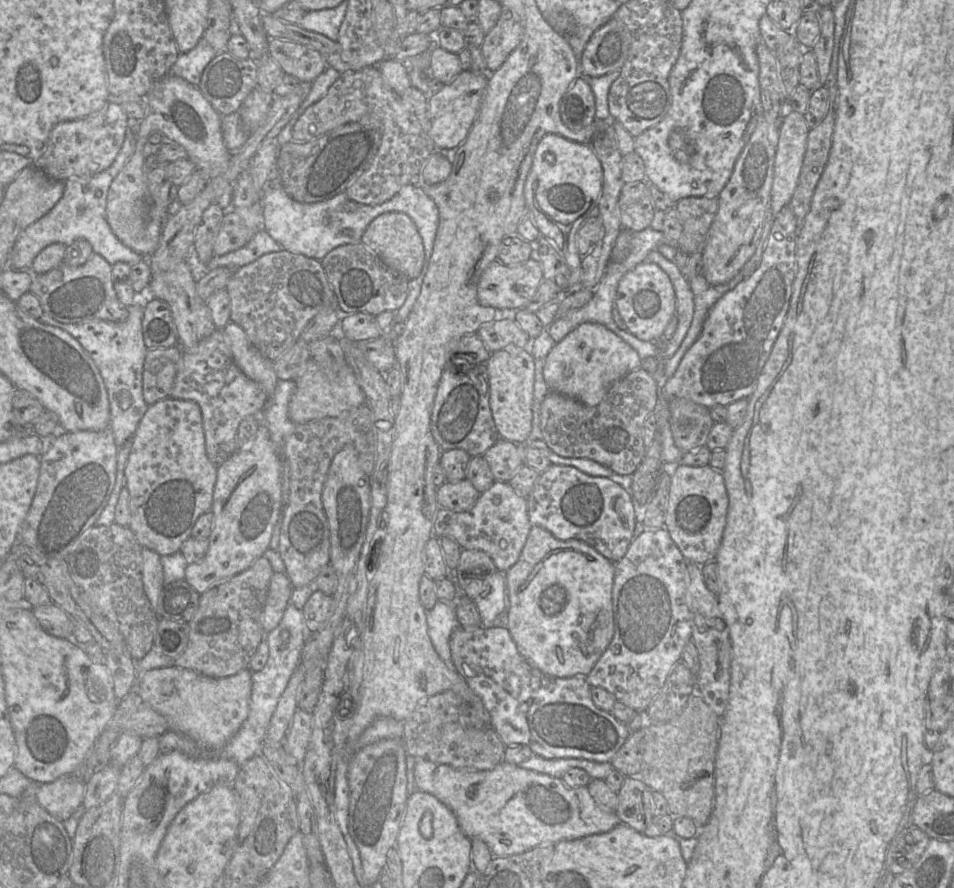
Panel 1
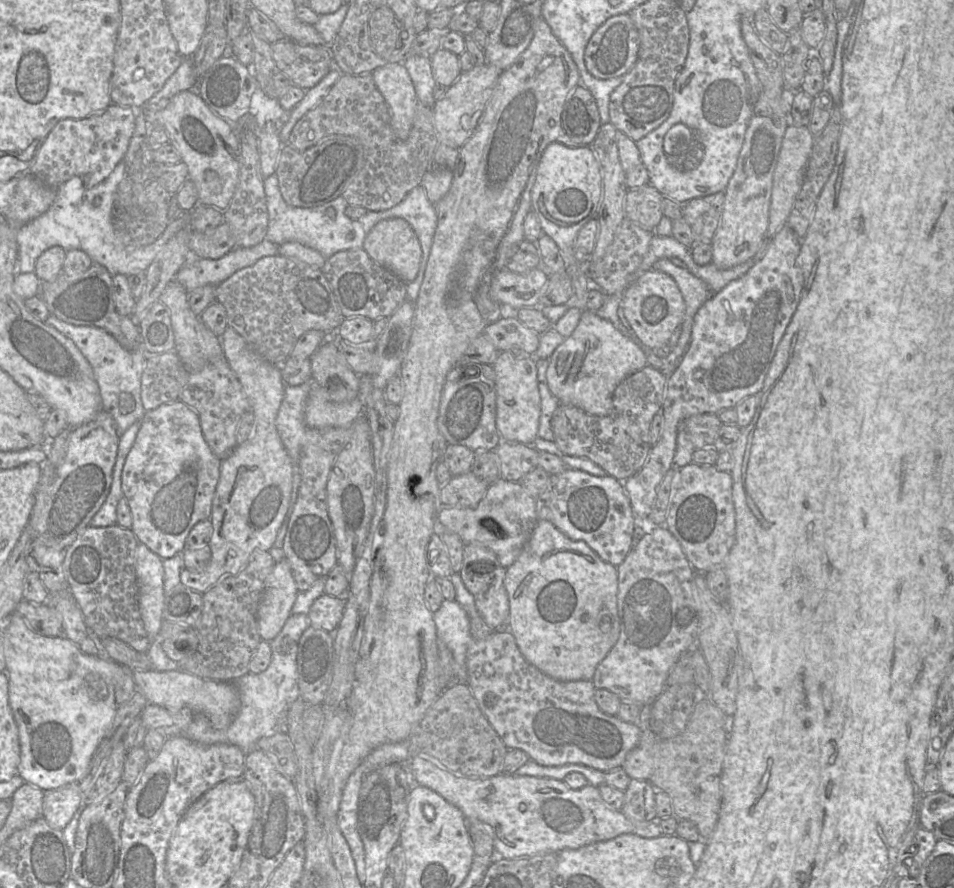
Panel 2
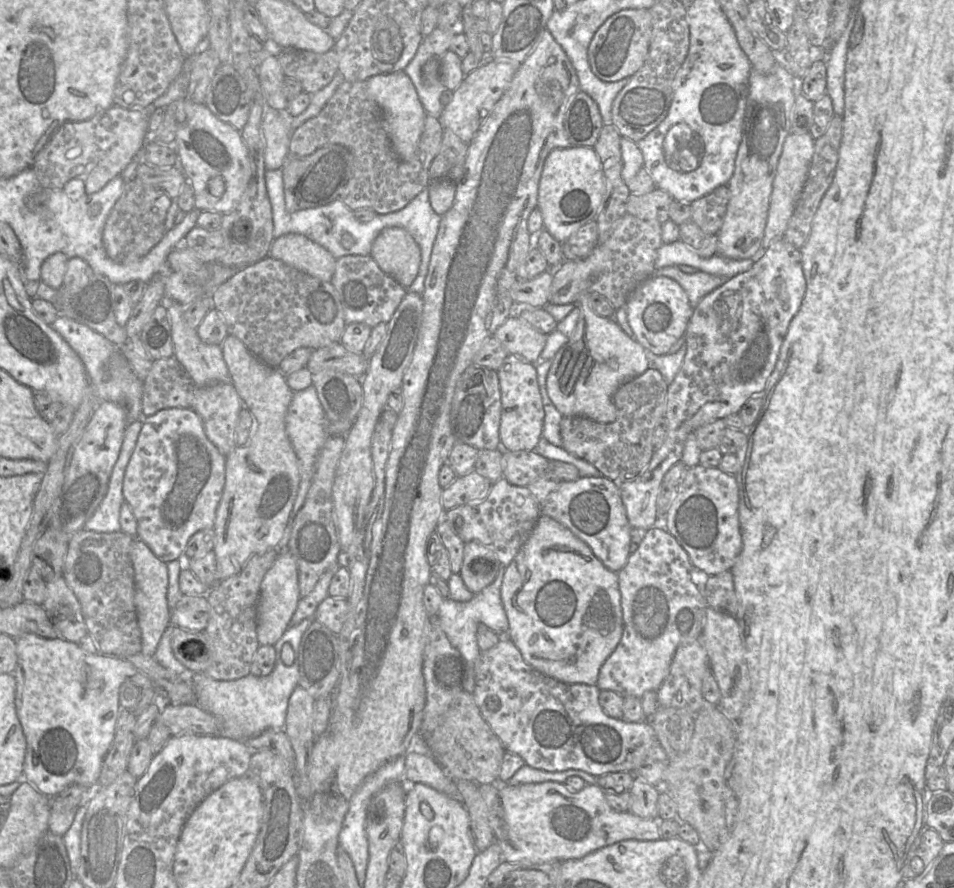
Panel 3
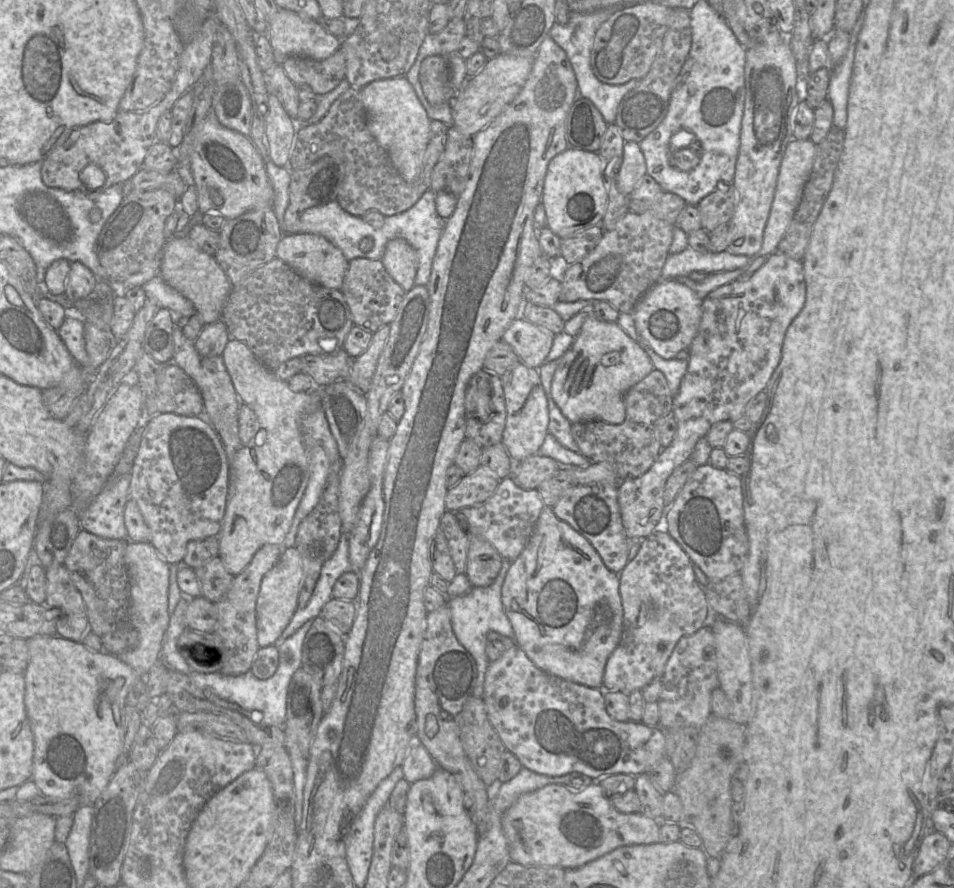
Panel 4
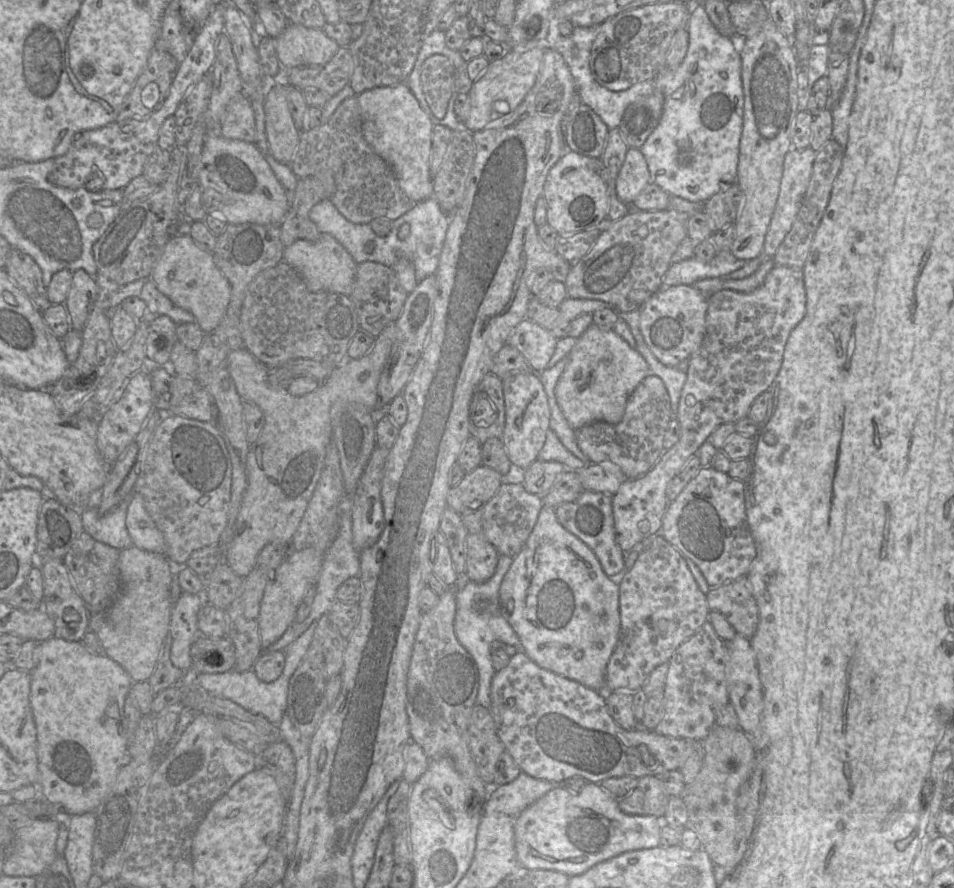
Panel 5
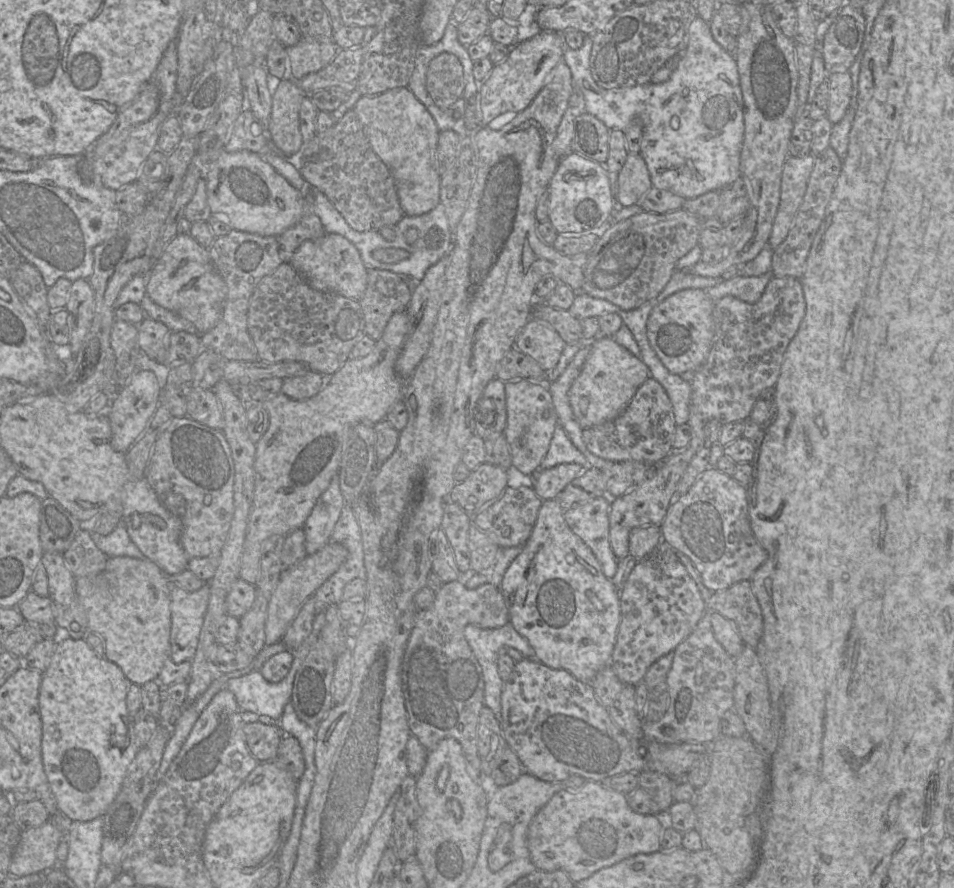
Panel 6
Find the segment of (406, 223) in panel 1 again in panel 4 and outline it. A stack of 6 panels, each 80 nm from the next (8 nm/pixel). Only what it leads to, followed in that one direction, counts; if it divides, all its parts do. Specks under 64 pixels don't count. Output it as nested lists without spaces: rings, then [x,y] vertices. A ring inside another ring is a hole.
[[[404,239],[390,240],[386,245],[381,262],[387,273],[405,292],[415,286],[418,256]]]

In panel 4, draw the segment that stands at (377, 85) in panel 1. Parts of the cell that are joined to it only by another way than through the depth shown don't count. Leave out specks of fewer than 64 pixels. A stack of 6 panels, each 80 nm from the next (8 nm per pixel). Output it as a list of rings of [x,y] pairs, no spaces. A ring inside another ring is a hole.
[[[350,87],[332,103],[319,122],[298,131],[290,156],[290,166],[291,170],[303,170],[325,156],[333,157],[345,168],[345,178],[336,199],[344,211],[356,217],[362,217],[370,210],[376,210],[385,217],[393,216],[411,208],[430,188],[431,174],[444,151],[448,129],[449,127],[439,120],[430,121],[429,142],[419,177],[415,182],[408,183],[369,132],[361,90]]]

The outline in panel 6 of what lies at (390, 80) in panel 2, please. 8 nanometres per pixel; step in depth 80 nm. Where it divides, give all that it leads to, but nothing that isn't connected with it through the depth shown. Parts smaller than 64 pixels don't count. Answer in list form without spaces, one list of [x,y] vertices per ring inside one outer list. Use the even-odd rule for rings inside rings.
[[[406,87],[377,95],[362,95],[354,111],[375,154],[392,173],[404,215],[419,216],[440,203],[441,175],[437,171],[440,130],[426,107]]]

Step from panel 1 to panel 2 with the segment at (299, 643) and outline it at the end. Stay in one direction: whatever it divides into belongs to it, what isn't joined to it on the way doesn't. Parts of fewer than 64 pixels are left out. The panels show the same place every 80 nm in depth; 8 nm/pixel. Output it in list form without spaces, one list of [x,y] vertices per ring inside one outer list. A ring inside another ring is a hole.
[[[291,614],[279,634],[269,642],[272,657],[270,665],[265,671],[259,674],[248,672],[235,681],[223,681],[234,683],[241,701],[238,713],[227,728],[215,729],[207,716],[195,714],[193,721],[183,735],[194,742],[204,745],[216,743],[232,744],[247,754],[256,748],[256,743],[260,738],[273,734],[280,729],[280,725],[283,725],[284,728],[288,706],[294,696],[299,696],[297,671],[298,643],[302,634],[309,626],[310,620],[306,614]],[[285,637],[289,637],[288,651],[281,652],[281,645]]]

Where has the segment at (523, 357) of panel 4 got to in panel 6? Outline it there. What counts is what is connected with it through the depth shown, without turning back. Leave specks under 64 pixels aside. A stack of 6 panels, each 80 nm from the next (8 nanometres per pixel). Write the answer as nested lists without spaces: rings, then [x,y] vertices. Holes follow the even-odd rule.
[[[531,317],[518,334],[515,347],[531,356],[545,371],[559,362],[566,342],[546,321]]]

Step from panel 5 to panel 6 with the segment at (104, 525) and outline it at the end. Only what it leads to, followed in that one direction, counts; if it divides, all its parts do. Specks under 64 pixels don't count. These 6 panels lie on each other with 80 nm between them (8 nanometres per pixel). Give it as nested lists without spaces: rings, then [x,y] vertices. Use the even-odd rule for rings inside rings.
[[[123,519],[118,522],[110,534],[104,536],[91,531],[90,536],[97,548],[108,557],[128,556],[141,560],[146,559],[130,539]]]

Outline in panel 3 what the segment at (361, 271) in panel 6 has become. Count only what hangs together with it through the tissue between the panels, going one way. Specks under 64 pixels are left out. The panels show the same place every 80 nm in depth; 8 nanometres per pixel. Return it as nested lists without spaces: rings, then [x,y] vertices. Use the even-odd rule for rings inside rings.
[[[301,234],[274,239],[269,256],[324,282],[330,282],[335,271],[333,255]]]

